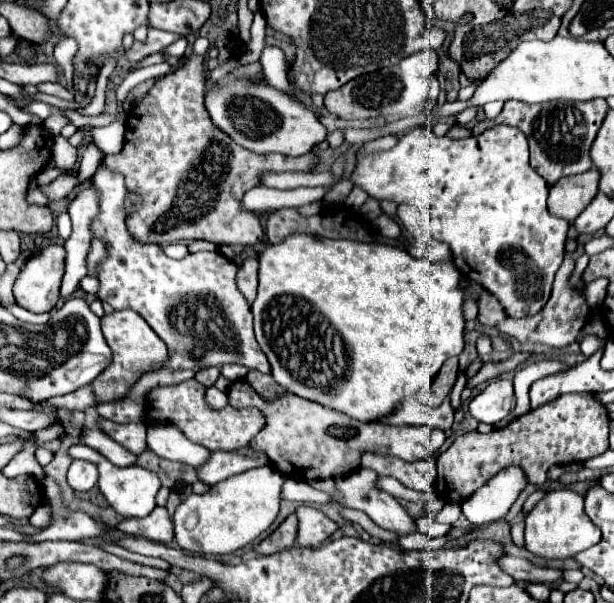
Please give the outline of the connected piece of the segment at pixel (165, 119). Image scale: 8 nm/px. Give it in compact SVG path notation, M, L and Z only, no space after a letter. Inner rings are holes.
M191 56L189 62L175 70L173 74L159 76L155 86L147 92L147 96L131 108L125 122L125 144L117 156L109 156L109 168L125 174L127 190L139 192L143 196L141 208L133 212L127 220L127 230L133 240L143 244L173 244L179 240L209 240L217 246L221 244L239 244L253 246L261 242L261 224L255 212L243 210L239 200L245 190L259 184L261 172L285 172L285 170L311 170L315 164L315 156L309 152L305 156L289 158L283 154L255 154L239 144L235 144L225 132L221 132L209 120L205 110L205 82L207 70L201 56Z

